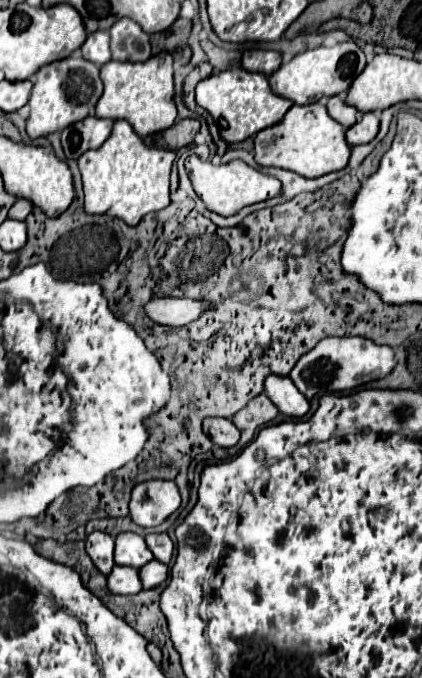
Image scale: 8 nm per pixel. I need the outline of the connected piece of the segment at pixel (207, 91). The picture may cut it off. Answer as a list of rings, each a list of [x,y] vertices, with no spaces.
[[[230,68],[208,76],[196,86],[196,102],[212,114],[220,126],[220,134],[228,144],[242,142],[256,132],[278,124],[290,110],[292,102],[274,94],[268,78],[260,72],[246,72],[244,68]]]

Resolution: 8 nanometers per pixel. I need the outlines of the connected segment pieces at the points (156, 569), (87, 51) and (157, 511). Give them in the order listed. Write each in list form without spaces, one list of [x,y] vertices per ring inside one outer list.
[[[152,560],[150,564],[142,566],[140,570],[140,578],[142,578],[142,586],[144,590],[150,590],[150,588],[156,588],[160,586],[162,582],[168,580],[168,566],[158,562],[158,560]]]
[[[94,32],[86,38],[86,42],[80,48],[82,56],[90,62],[94,62],[96,66],[102,66],[110,60],[110,36],[108,32]]]
[[[150,480],[132,490],[130,518],[144,528],[168,520],[182,504],[180,490],[172,480]]]

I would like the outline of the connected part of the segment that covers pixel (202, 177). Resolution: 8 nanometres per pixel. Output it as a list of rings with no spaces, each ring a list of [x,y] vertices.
[[[190,154],[186,160],[186,170],[190,174],[196,194],[202,198],[206,208],[220,214],[220,216],[234,216],[244,206],[274,198],[280,194],[280,188],[282,188],[278,178],[262,174],[242,160],[232,160],[228,164],[216,166],[210,160],[200,160],[196,154]]]

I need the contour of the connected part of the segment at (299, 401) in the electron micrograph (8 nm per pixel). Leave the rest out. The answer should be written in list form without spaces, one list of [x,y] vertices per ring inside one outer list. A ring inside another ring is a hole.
[[[268,376],[264,382],[264,390],[266,396],[278,406],[278,410],[286,416],[294,416],[294,418],[302,418],[308,414],[310,410],[310,402],[306,396],[302,396],[298,392],[298,388],[294,386],[294,382],[290,378],[282,378],[282,376]]]

